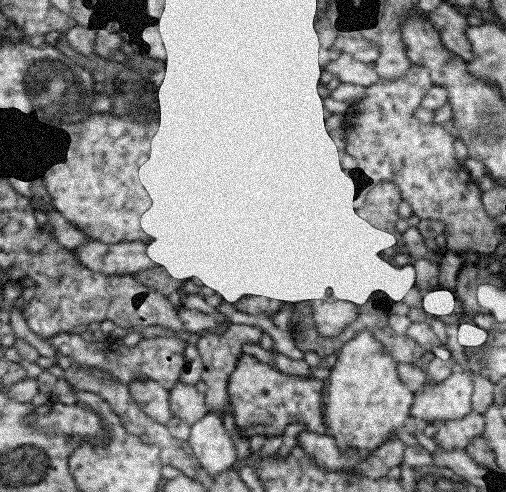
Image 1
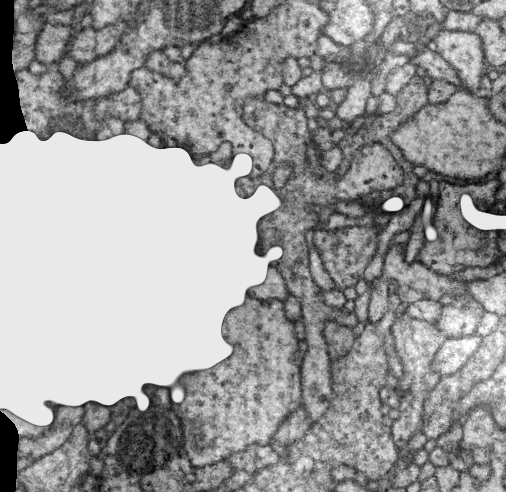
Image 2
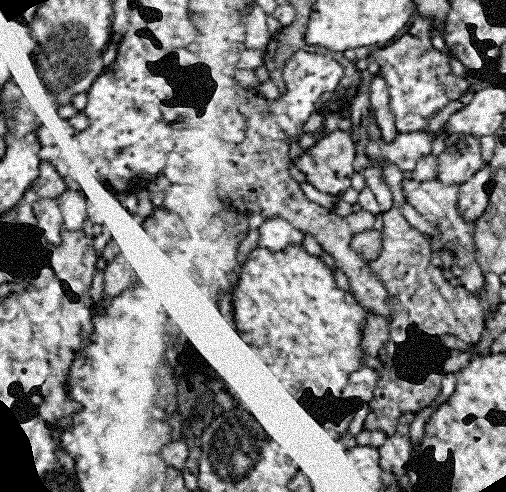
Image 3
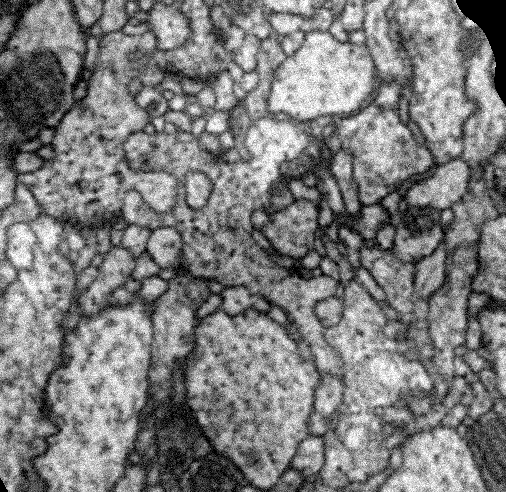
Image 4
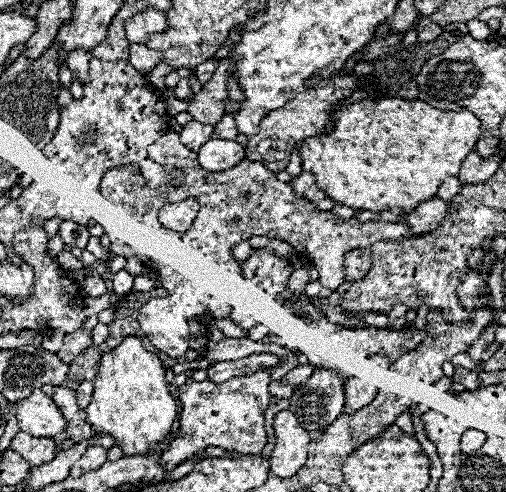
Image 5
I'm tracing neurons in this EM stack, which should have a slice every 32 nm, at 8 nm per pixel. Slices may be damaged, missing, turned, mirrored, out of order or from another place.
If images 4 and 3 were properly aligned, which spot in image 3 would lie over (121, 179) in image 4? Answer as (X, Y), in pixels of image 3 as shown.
(158, 139)

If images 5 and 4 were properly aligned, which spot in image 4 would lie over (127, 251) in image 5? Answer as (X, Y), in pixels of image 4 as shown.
(192, 142)

